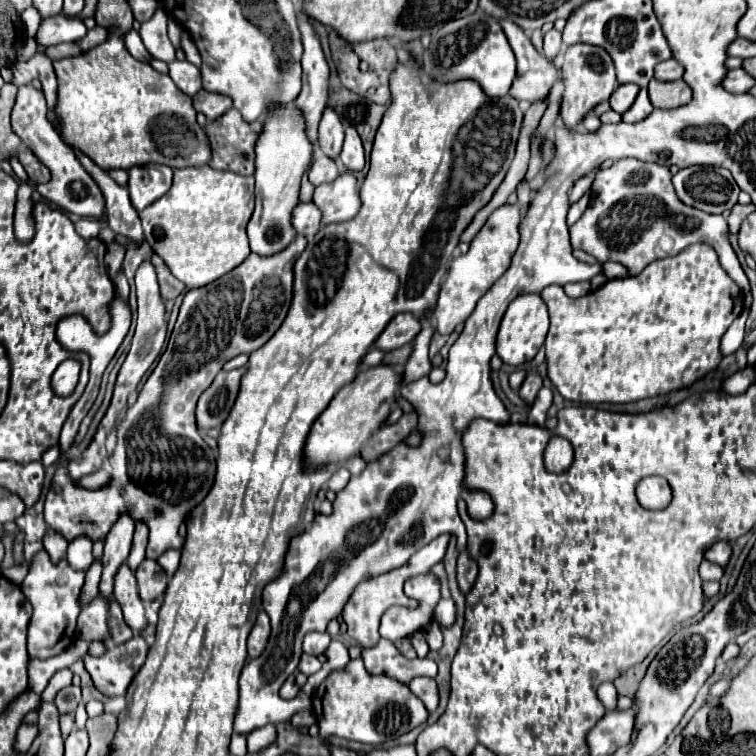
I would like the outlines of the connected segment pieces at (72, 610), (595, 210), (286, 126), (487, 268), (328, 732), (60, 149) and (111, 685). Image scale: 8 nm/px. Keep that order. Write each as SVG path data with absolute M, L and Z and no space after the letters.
M40 550L34 554L28 574L22 582L22 592L30 600L34 614L28 626L28 654L32 658L52 658L62 654L74 640L76 640L76 618L82 610L82 590L84 590L84 578L86 572L76 570L70 566L66 556L58 562L50 560L50 554L46 550Z
M634 158L618 160L610 168L596 172L590 190L592 198L586 212L574 226L570 226L572 248L592 254L598 262L614 260L627 267L631 276L636 276L652 260L674 256L686 248L686 244L704 242L716 250L722 268L742 292L750 292L748 278L728 242L726 220L682 204L674 192L672 174L666 166Z
M294 104L280 106L270 112L256 142L256 208L246 226L248 244L254 254L272 256L296 238L290 226L290 212L298 204L300 178L310 164L314 150L318 150L318 146L308 142L302 114Z
M500 206L488 216L486 224L474 236L470 250L452 260L448 278L444 280L440 288L436 310L434 310L438 334L450 334L458 324L464 324L468 316L472 314L472 310L476 308L476 302L506 272L506 268L510 266L510 258L518 248L518 240L520 240L518 222L520 220L521 211L516 206Z
M362 658L350 660L346 672L330 674L314 690L312 710L322 738L340 736L366 744L384 744L394 740L428 718L428 710L422 700L416 698L408 686L388 676L370 676L362 664Z
M20 86L18 96L16 96L16 104L12 108L12 128L14 128L14 134L36 156L40 156L40 162L50 168L50 174L52 174L50 202L54 202L62 210L72 212L76 216L102 218L104 208L106 208L102 190L98 188L98 184L94 184L94 180L90 180L90 174L86 172L86 168L82 168L82 164L78 164L78 156L74 154L74 150L60 140L54 126L46 118L46 114L48 114L48 106L46 106L44 94L40 90L36 90L34 86Z
M138 634L120 646L110 646L100 658L84 656L84 664L102 694L120 696L128 690L134 674L142 668L146 652L148 644Z

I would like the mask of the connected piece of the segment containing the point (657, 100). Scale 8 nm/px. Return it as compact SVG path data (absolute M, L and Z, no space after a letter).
M652 80L648 84L648 96L654 108L678 108L690 102L692 90L686 86L684 80L674 82Z

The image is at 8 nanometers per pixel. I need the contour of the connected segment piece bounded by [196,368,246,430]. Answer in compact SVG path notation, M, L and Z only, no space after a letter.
M246 368L220 372L210 388L200 396L198 408L196 408L196 420L200 430L220 428L230 414L230 408L234 406L234 400L238 398L238 388L242 382L242 376L246 374Z

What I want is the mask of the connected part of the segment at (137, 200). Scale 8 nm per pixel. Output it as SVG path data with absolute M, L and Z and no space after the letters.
M162 164L132 166L128 170L127 188L134 208L140 212L158 198L162 198L172 184L172 168Z

